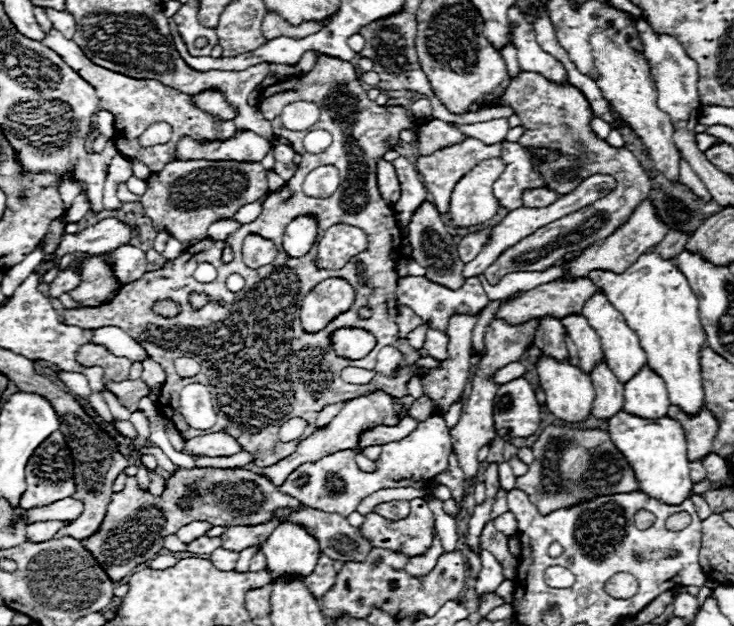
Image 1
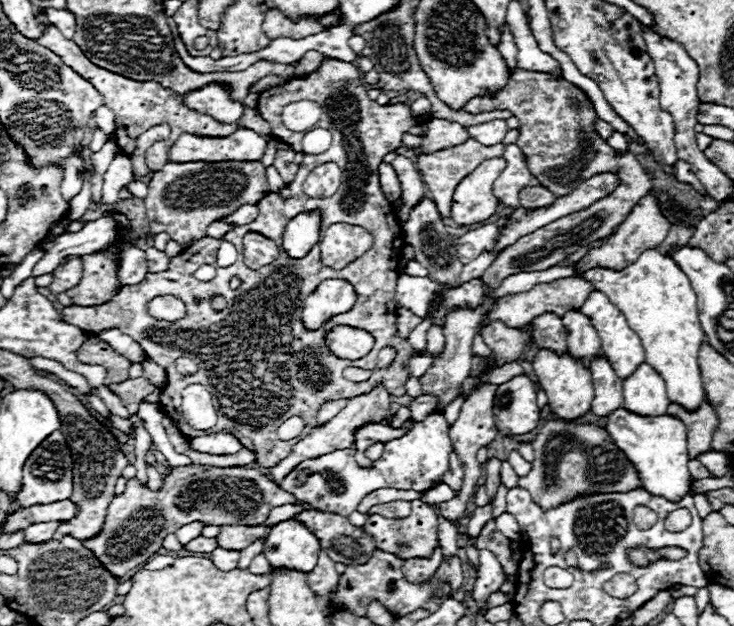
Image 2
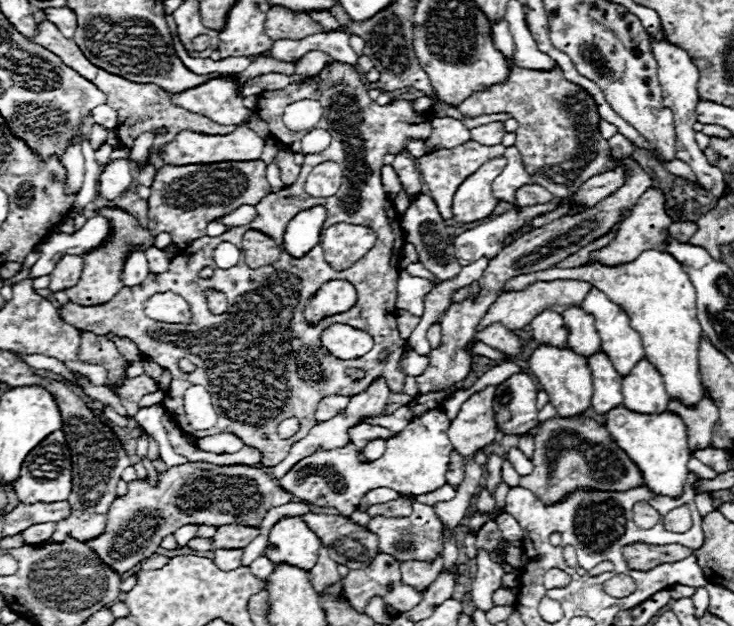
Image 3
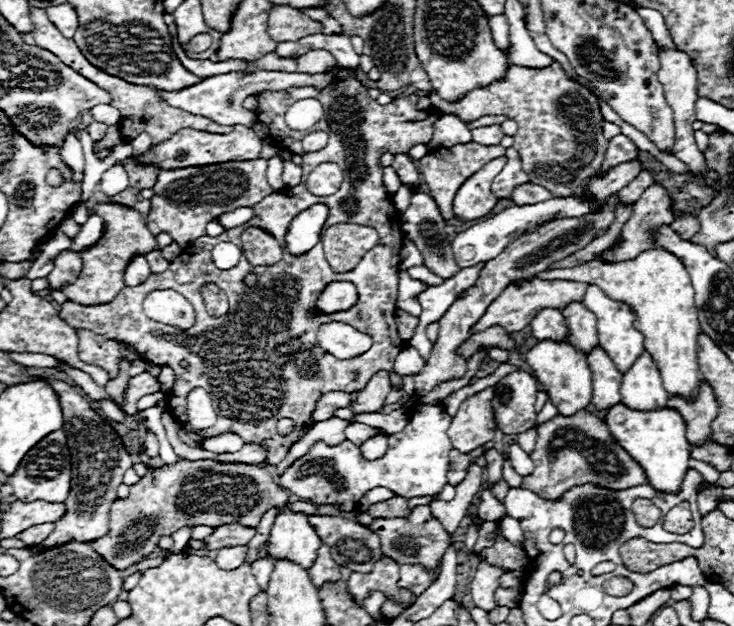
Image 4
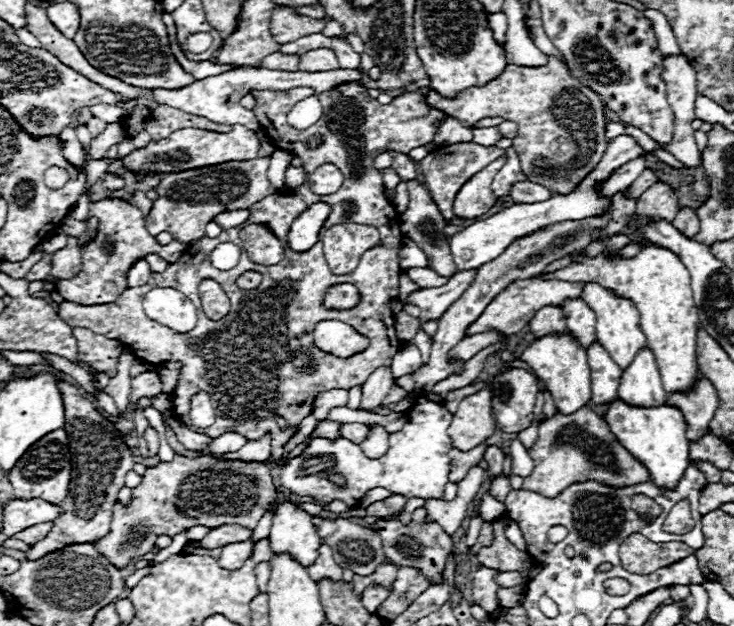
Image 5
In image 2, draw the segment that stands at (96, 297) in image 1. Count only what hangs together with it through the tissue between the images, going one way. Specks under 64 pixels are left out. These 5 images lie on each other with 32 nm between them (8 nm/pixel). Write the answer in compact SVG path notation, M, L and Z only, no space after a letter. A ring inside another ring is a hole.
M110 252L84 256L82 280L66 292L78 306L98 306L116 296L120 282L116 278L116 260Z

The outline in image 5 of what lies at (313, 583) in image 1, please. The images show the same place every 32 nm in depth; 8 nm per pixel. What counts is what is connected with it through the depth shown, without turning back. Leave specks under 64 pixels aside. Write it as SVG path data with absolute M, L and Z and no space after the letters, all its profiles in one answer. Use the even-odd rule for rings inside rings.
M326 544L320 546L318 558L316 558L316 562L308 568L308 572L310 572L310 578L312 578L314 582L320 582L322 578L342 580L342 568L334 562L332 550L330 550L330 546L326 546Z

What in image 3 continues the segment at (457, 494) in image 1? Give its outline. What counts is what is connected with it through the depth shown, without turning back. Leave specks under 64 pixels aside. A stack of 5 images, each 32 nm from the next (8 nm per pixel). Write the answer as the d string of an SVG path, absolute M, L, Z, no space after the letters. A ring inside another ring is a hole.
M458 452L450 454L450 470L446 472L446 484L450 484L452 488L460 486L464 480L464 460L462 456L458 456Z

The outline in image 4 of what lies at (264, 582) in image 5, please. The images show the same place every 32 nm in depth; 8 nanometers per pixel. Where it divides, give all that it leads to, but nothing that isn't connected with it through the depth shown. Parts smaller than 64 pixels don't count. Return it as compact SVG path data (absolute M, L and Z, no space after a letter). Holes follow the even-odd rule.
M260 558L260 560L252 562L252 572L254 572L256 580L262 584L262 590L266 588L266 584L268 584L268 578L270 578L272 570L274 570L274 564L272 564L272 560L270 560L270 558Z

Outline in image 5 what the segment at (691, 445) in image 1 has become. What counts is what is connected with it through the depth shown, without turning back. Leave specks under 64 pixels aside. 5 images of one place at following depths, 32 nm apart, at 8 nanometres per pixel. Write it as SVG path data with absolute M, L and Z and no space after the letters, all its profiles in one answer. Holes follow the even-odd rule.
M698 376L694 390L688 394L670 394L668 406L680 408L688 426L686 436L692 442L698 440L704 432L708 432L710 420L714 418L718 408L718 400L716 400L714 386L706 378Z

